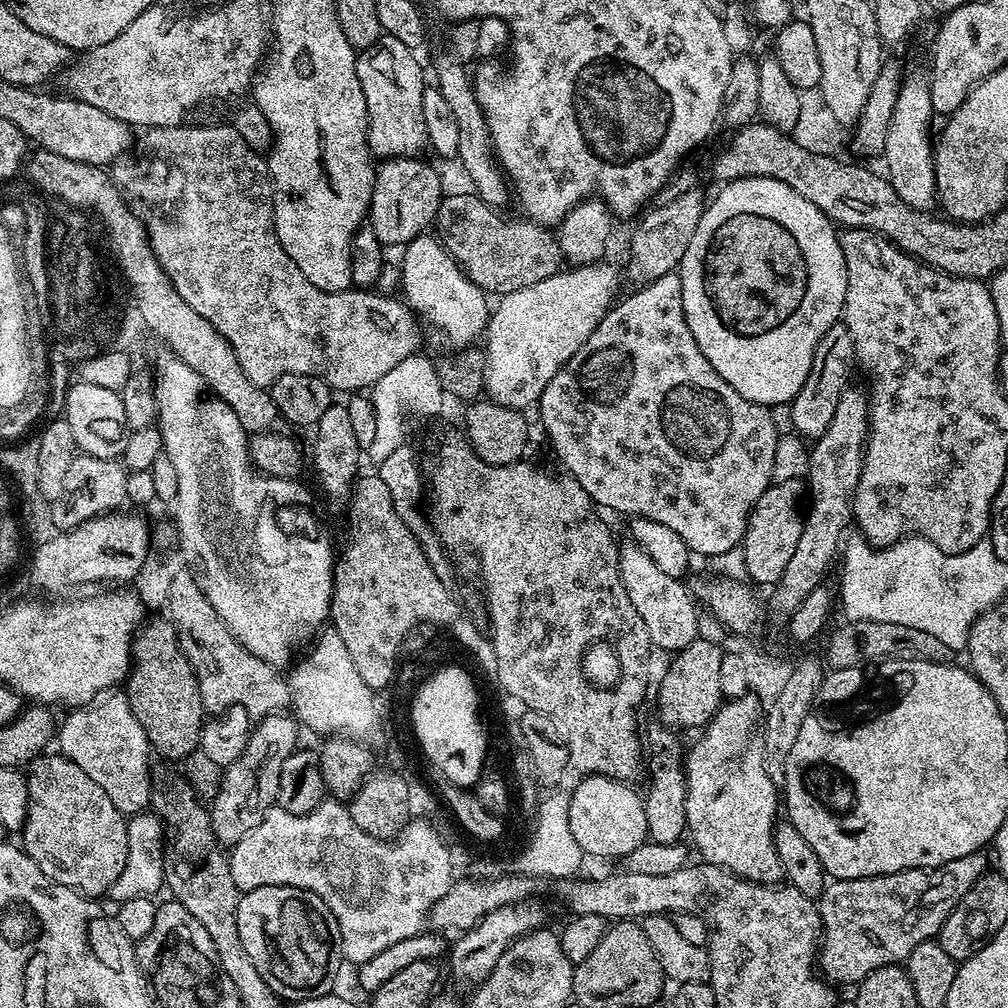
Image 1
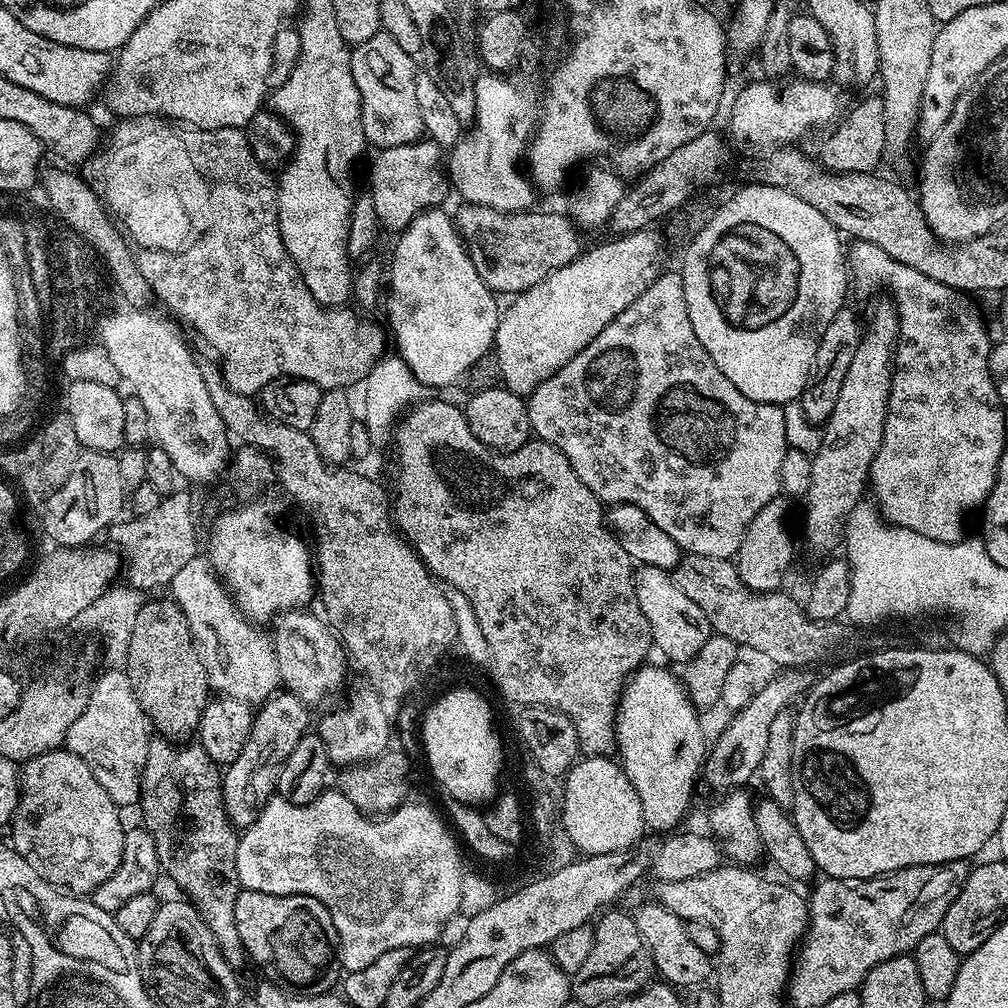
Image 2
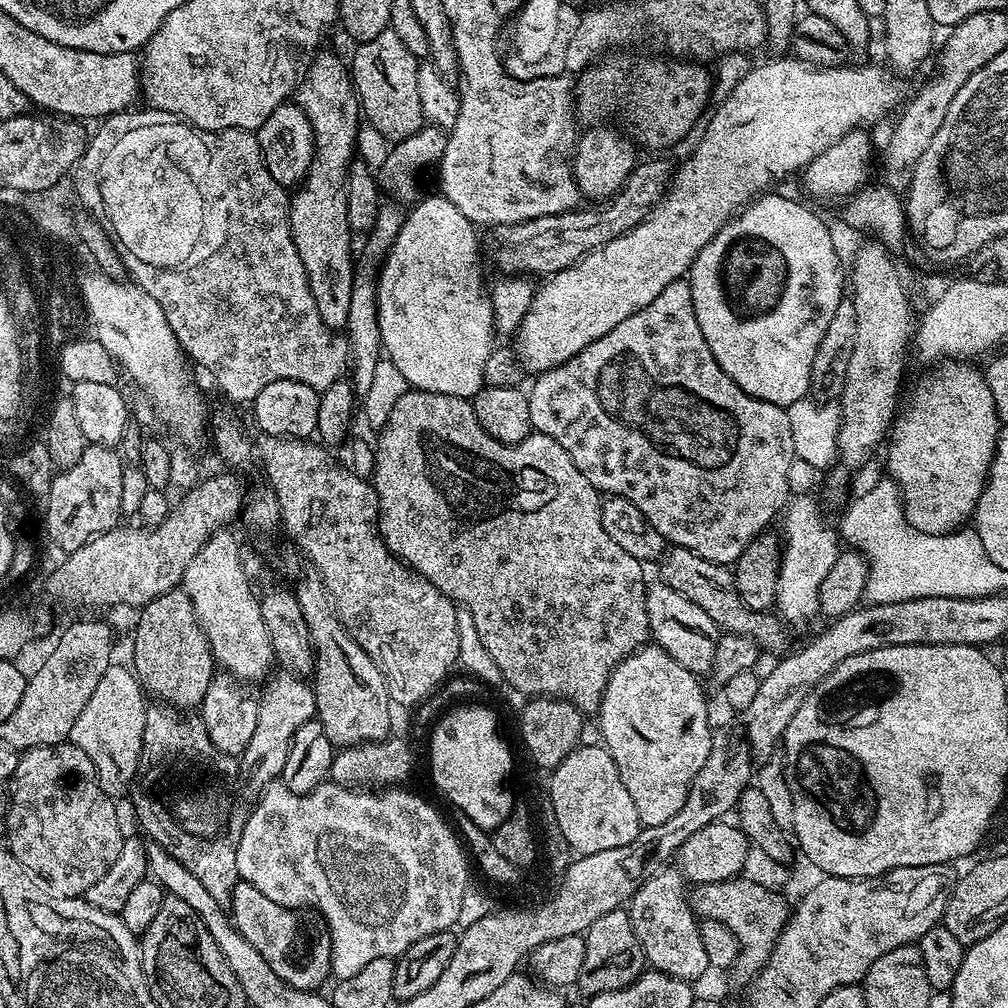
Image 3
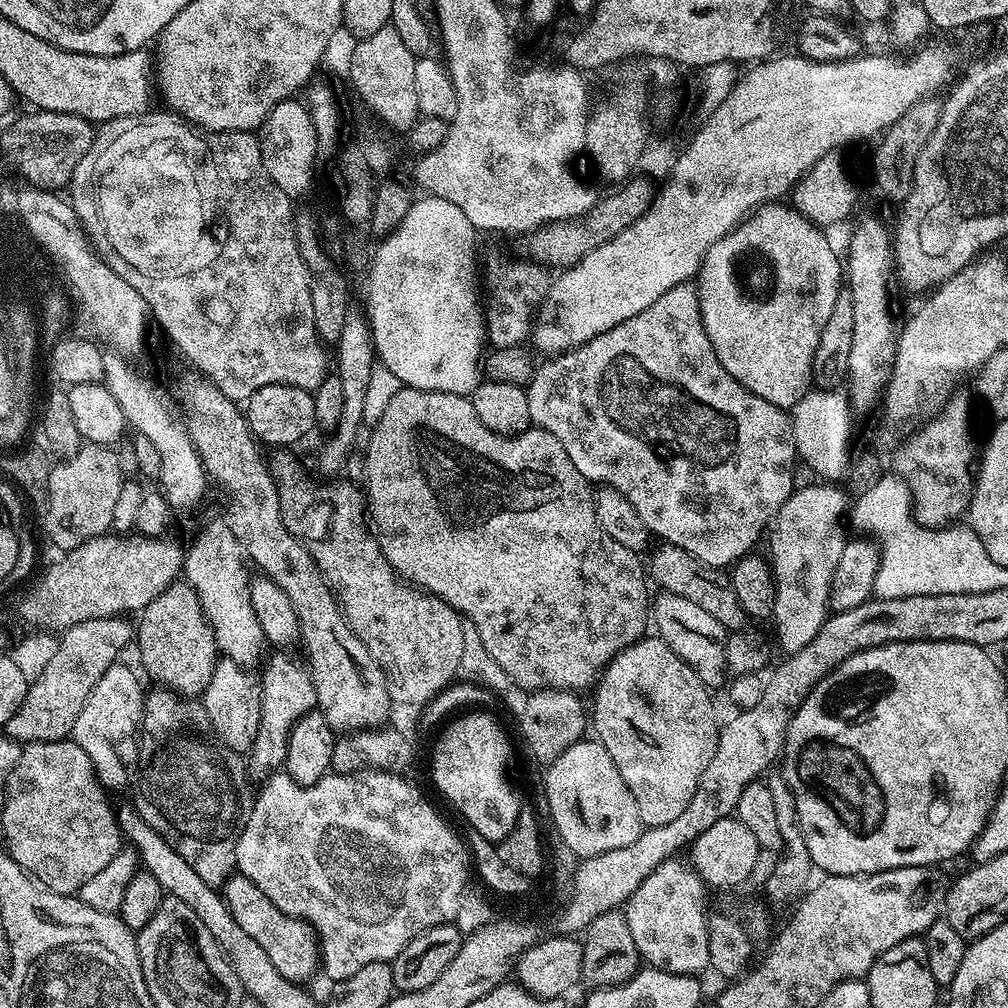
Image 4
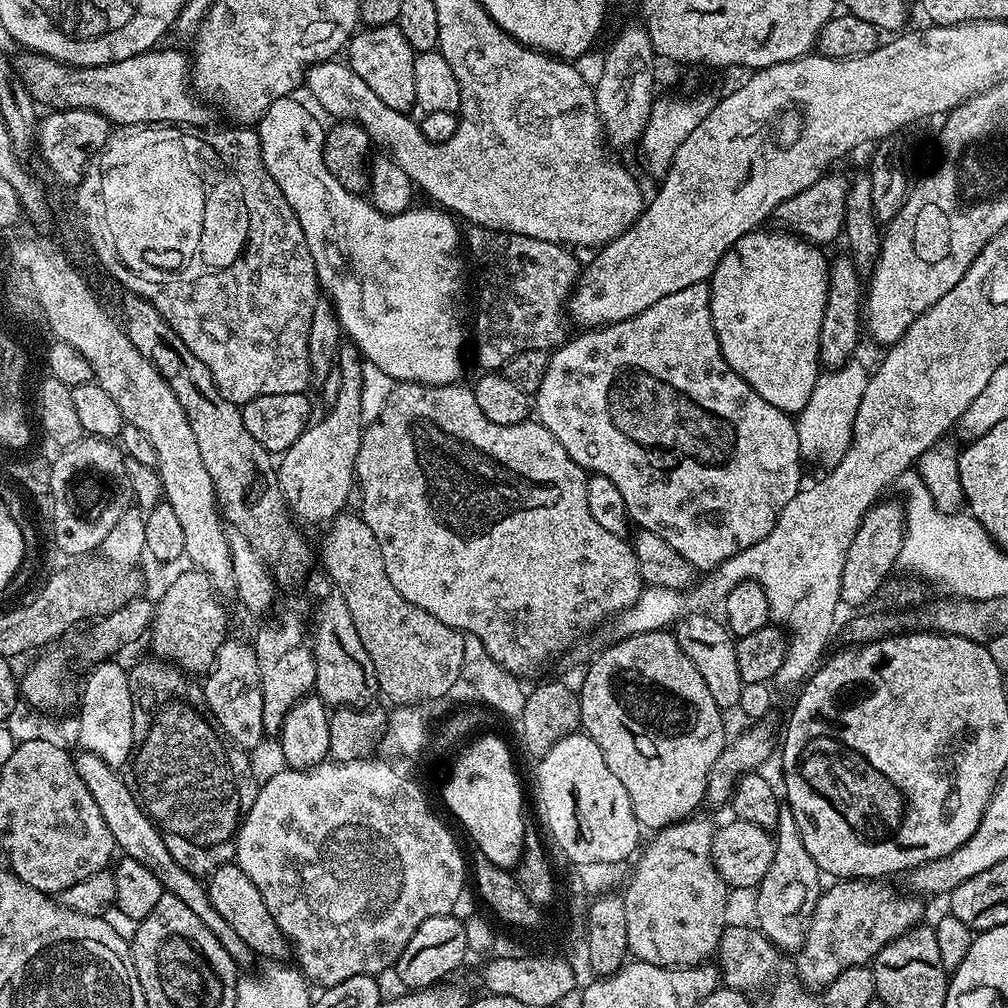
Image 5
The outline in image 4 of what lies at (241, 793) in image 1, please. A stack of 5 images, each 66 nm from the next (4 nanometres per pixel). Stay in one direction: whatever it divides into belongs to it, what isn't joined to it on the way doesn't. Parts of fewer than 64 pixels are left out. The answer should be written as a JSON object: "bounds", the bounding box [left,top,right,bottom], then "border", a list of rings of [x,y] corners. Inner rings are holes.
{"bounds":[250,650,316,774],"border":[[[276,650],[264,664],[264,673],[259,673],[262,710],[258,718],[258,734],[254,734],[254,746],[250,753],[252,764],[263,774],[271,773],[283,765],[288,749],[288,739],[294,726],[307,712],[316,708],[316,691],[312,675],[303,663],[300,664],[284,650]]]}

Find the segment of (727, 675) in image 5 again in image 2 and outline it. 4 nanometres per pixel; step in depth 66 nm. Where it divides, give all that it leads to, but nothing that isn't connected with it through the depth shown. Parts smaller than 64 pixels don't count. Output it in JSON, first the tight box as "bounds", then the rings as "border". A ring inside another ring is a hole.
{"bounds":[634,568,713,666],"border":[[[640,568],[634,572],[636,585],[636,597],[642,614],[646,614],[646,622],[652,631],[653,645],[664,656],[677,660],[680,666],[687,664],[702,650],[702,646],[713,635],[710,622],[706,614],[702,614],[701,608],[691,598],[686,598],[682,590],[673,582],[671,575],[660,568]]]}

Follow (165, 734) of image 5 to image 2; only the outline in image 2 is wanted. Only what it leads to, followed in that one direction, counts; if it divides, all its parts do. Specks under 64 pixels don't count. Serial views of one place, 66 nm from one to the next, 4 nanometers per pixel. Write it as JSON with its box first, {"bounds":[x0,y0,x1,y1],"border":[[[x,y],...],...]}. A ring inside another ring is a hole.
{"bounds":[138,734,246,970],"border":[[[156,734],[153,735],[150,750],[146,754],[146,766],[140,783],[138,811],[144,815],[142,826],[156,843],[163,875],[165,877],[168,875],[185,892],[181,893],[196,905],[210,934],[214,934],[218,942],[218,950],[222,958],[226,958],[226,962],[234,970],[240,970],[240,967],[246,964],[242,938],[238,938],[238,922],[234,922],[234,902],[238,902],[238,894],[242,891],[238,878],[240,836],[237,829],[233,828],[232,823],[228,821],[221,785],[221,765],[214,763],[210,754],[206,754],[206,750],[202,750],[198,742],[173,742]]]}

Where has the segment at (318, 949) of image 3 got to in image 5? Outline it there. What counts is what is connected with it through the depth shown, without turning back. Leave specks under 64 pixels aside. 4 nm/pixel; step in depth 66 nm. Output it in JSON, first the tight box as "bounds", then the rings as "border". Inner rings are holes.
{"bounds":[206,862,289,962],"border":[[[235,862],[223,864],[221,868],[214,870],[212,875],[207,877],[206,887],[210,902],[218,910],[218,914],[222,914],[222,918],[226,918],[226,922],[230,922],[234,930],[238,930],[246,946],[250,946],[257,957],[268,956],[264,958],[280,962],[285,959],[284,955],[287,952],[289,955],[288,940],[282,934],[278,922],[274,922],[270,910],[266,910],[266,902],[262,902],[262,894],[258,894],[258,886],[254,886],[254,882],[246,878],[246,874]]]}

